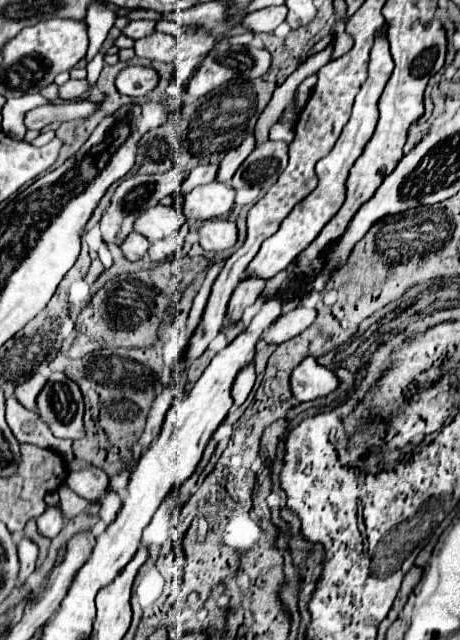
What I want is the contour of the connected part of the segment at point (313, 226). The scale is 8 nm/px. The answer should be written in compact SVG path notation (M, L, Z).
M387 24L381 26L381 30L377 30L375 34L375 44L371 48L371 62L369 62L369 78L361 84L359 94L355 96L353 102L353 112L349 122L345 124L335 148L317 162L317 178L319 178L319 186L301 202L301 206L295 206L295 210L283 220L283 226L271 236L267 238L267 242L263 242L259 254L251 260L251 264L247 266L245 274L241 276L241 280L245 278L263 278L269 280L273 278L277 272L285 270L311 242L313 238L319 234L319 230L323 230L323 226L333 218L335 210L339 210L339 206L343 204L343 190L345 190L345 180L347 174L353 166L353 162L363 154L365 144L369 142L373 130L375 130L375 122L377 122L377 100L393 72L393 60L391 60L391 52L389 52L389 40L387 40Z

